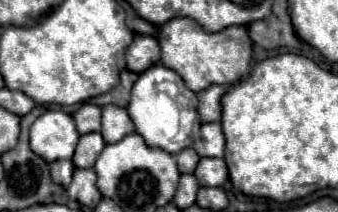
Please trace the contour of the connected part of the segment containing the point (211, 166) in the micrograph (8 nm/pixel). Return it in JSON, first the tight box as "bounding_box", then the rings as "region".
{"bounding_box":[194,158,228,186],"region":[[[200,158],[194,172],[200,186],[222,186],[228,178],[228,168],[224,158]]]}

